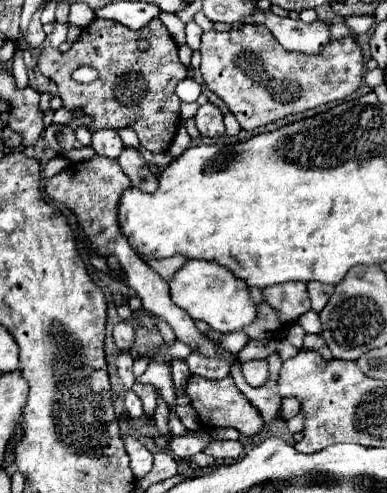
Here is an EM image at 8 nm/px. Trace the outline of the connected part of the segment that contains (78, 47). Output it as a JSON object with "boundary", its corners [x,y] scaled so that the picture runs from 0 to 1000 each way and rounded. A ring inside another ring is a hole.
{"boundary":[[[251,37],[235,53],[214,57],[209,73],[173,105],[132,97],[111,101],[111,110],[101,114],[101,142],[121,158],[147,166],[168,219],[204,215],[220,223],[220,231],[240,235],[230,264],[344,260],[370,300],[380,300],[385,308],[426,308],[468,252],[468,203],[452,195],[452,174],[483,158],[483,138],[463,126],[457,89],[411,37],[395,37],[375,65],[380,69],[359,69],[297,41]],[[359,81],[380,81],[385,97],[359,101]],[[209,134],[245,138],[256,146],[256,158],[230,170],[178,162],[183,146]]]}

